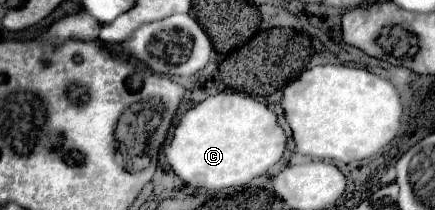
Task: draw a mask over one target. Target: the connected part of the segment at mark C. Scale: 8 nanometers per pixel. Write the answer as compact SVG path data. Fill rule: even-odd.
M218 93L212 95L198 105L190 107L182 117L180 123L174 129L172 141L164 145L164 155L170 165L170 169L188 185L202 187L202 189L226 189L226 187L238 187L254 177L260 177L278 163L286 149L286 135L282 127L276 121L276 115L260 101L242 95L242 93Z

